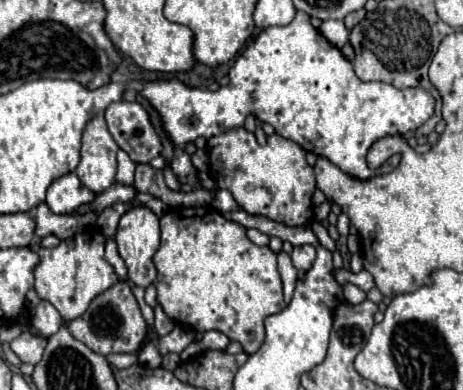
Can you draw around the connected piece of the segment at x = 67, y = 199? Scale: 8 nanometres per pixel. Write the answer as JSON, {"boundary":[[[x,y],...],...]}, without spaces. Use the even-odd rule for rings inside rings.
{"boundary":[[[68,173],[56,179],[48,187],[46,205],[56,215],[68,215],[68,213],[76,213],[82,205],[92,203],[94,197],[96,193],[88,191],[88,187],[84,187],[74,173]]]}

